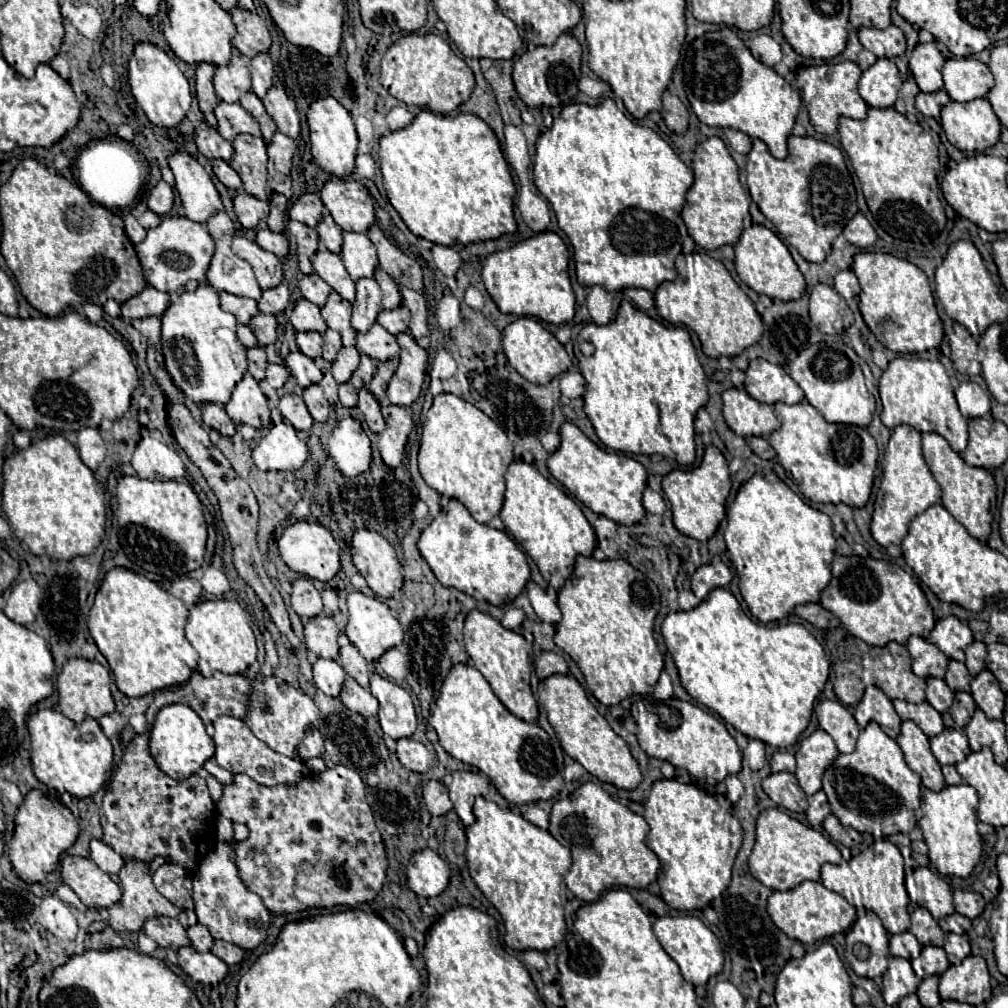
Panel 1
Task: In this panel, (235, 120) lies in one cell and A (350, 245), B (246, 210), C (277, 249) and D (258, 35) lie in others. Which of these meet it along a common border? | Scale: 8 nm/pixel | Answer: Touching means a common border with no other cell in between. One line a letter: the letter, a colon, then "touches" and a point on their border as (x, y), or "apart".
A: apart
B: apart
C: apart
D: apart

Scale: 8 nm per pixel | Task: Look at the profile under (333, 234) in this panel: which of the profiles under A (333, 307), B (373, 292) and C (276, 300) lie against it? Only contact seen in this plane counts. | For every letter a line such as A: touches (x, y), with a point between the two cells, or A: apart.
A: apart
B: apart
C: apart

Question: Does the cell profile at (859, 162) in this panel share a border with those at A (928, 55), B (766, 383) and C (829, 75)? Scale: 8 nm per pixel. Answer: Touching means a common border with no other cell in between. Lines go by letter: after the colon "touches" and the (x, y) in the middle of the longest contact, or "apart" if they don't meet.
A: apart
B: apart
C: touches (850, 117)

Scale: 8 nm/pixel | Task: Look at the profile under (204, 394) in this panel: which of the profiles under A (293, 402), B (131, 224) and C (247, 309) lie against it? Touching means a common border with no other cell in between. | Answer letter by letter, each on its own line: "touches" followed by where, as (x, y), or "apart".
A: apart
B: apart
C: touches (225, 310)

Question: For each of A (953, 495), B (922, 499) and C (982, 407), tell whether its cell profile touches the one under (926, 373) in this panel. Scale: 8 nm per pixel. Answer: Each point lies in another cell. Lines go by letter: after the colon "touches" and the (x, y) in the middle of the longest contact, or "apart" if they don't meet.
A: touches (944, 438)
B: touches (909, 425)
C: touches (957, 404)

